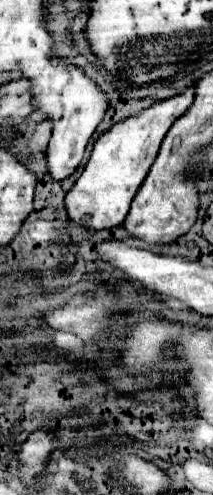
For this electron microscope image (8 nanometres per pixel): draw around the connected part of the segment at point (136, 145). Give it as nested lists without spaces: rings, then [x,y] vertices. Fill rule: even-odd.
[[[187,87],[179,95],[153,103],[151,107],[141,109],[137,115],[129,115],[119,123],[115,123],[111,129],[107,129],[95,141],[93,153],[81,177],[65,197],[69,219],[97,231],[121,225],[125,221],[125,215],[129,213],[129,205],[135,193],[139,191],[141,183],[145,181],[157,157],[159,145],[165,133],[169,131],[169,125],[173,125],[173,121],[181,117],[191,103],[193,103],[193,87]]]

